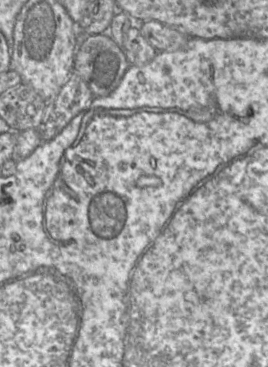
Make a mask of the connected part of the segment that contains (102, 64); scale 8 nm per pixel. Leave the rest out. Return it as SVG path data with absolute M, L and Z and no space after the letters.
M108 33L88 35L74 59L74 71L87 83L94 97L110 95L129 66L121 47Z

